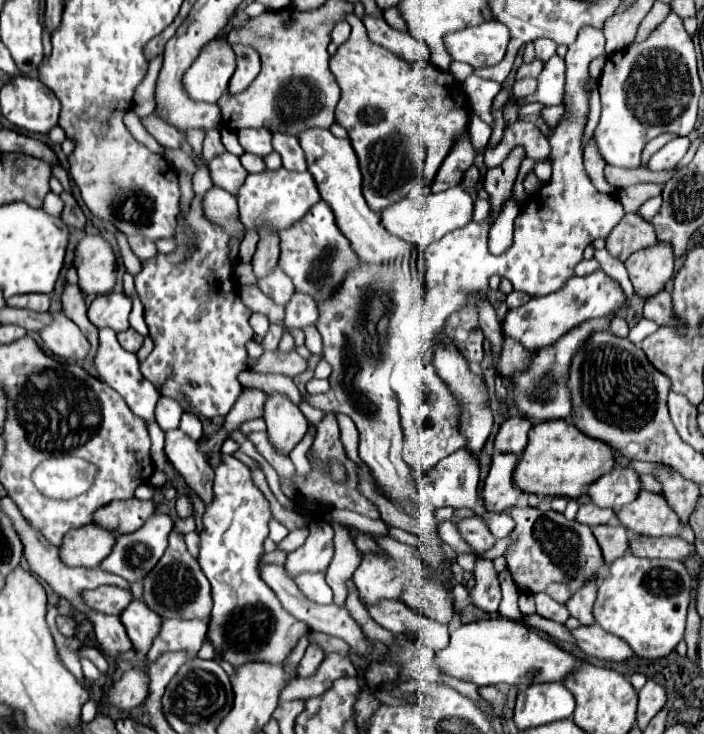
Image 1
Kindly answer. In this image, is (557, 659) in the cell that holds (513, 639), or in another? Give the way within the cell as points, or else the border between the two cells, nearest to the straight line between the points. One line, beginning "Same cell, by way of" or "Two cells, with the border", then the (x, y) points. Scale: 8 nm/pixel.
Same cell, by way of (534, 651)

